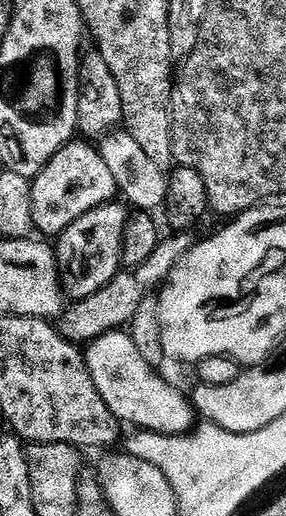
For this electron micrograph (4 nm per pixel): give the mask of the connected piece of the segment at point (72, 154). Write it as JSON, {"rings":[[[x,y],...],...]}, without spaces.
{"rings":[[[76,138],[70,144],[65,145],[57,154],[53,154],[46,166],[38,172],[31,180],[31,193],[33,194],[33,222],[36,229],[44,237],[62,237],[71,223],[75,223],[83,214],[88,214],[91,210],[101,207],[116,199],[119,192],[118,184],[113,178],[113,173],[106,165],[104,153],[94,148],[91,142],[84,142]]]}

